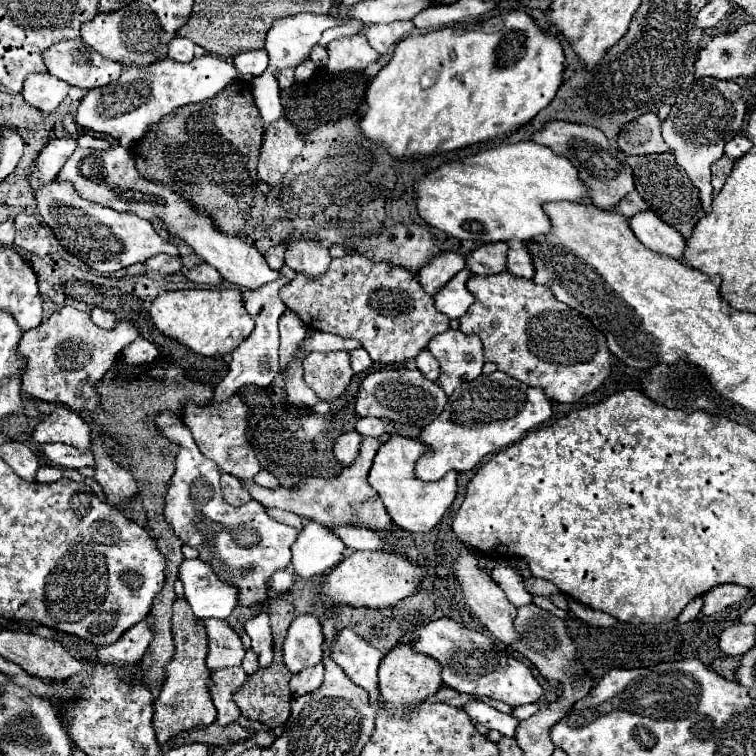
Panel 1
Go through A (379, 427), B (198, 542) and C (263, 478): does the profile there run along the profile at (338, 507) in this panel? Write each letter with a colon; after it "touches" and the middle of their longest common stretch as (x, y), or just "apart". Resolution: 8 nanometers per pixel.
A: touches (370, 437)
B: touches (259, 502)
C: touches (265, 487)

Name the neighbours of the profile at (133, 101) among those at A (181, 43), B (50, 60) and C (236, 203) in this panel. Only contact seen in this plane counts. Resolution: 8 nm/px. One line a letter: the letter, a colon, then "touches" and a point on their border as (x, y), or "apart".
A: touches (180, 61)
B: touches (109, 83)
C: touches (190, 103)

